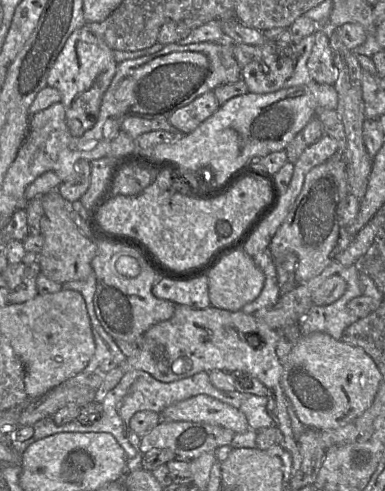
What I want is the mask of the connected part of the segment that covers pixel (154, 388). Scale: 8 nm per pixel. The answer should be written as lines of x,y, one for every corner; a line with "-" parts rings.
132,370
126,372
113,389
101,394
100,402
104,410
102,417
90,425
81,426
80,432
106,432
112,434
124,449
128,458
128,472
131,472
140,467
142,455
129,441
129,422
136,412
148,410
161,413
166,407
199,394
209,395
237,409
242,408
240,400
233,400
233,398
226,396
224,392
227,391
219,390
213,386
206,371
201,371
177,381
161,382
143,370

